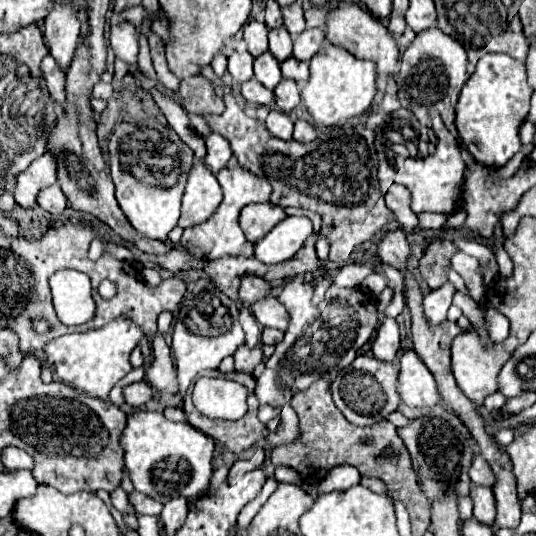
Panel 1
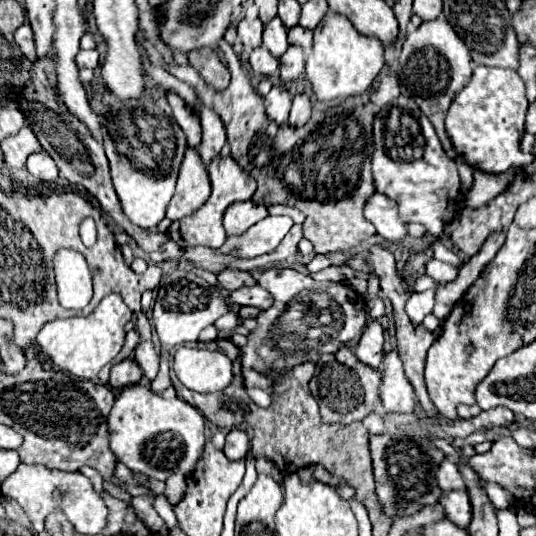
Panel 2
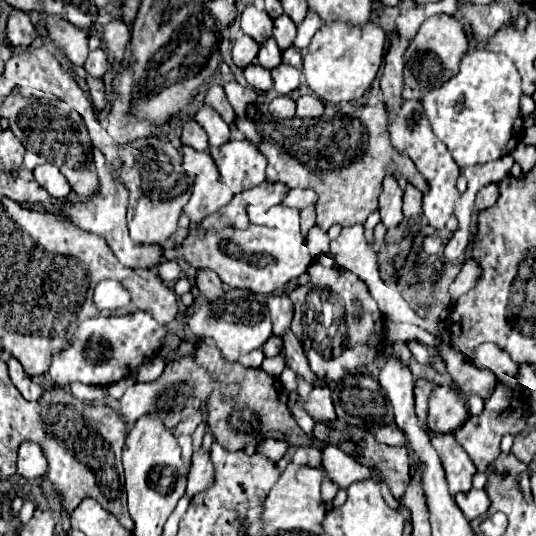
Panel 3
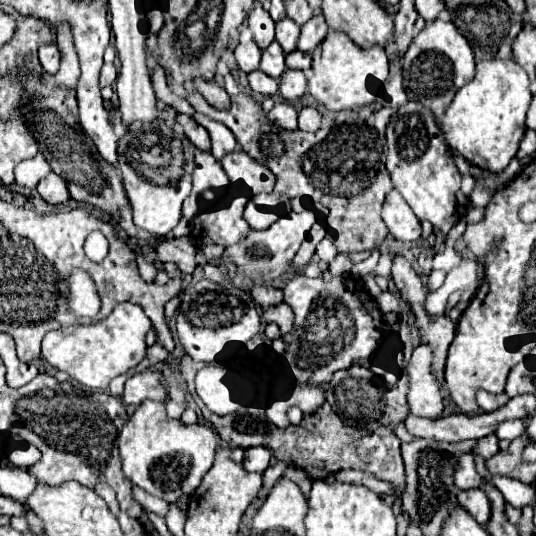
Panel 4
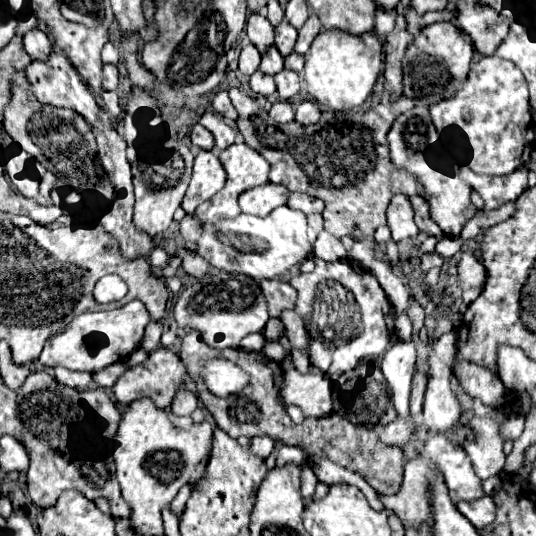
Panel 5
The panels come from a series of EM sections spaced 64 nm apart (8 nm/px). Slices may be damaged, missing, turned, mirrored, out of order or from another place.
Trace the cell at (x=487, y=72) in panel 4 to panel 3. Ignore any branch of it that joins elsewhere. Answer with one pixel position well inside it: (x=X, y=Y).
(x=477, y=114)

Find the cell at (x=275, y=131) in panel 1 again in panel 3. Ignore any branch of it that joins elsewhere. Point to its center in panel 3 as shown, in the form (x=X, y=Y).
(x=282, y=107)

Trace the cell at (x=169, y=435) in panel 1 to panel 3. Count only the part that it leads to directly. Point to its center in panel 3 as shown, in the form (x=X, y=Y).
(x=155, y=480)

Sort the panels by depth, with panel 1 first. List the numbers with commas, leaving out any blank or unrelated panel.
1, 2, 4, 5, 3

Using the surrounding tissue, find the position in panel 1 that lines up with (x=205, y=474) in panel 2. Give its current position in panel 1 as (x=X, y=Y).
(x=208, y=500)

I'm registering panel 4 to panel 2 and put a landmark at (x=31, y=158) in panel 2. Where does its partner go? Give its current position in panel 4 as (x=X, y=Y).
(x=45, y=183)

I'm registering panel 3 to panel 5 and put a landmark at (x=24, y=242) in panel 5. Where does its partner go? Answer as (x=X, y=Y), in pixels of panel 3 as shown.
(x=12, y=228)

